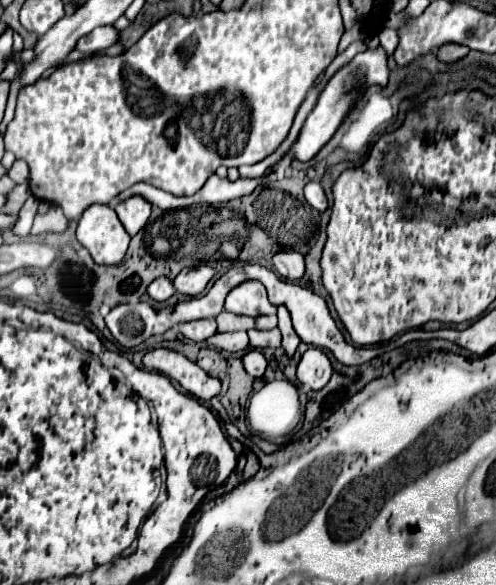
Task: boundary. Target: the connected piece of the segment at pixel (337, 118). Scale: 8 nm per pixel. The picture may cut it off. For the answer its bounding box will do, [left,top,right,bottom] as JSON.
[293,47,389,161]

